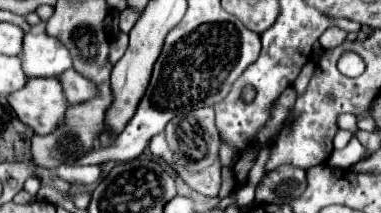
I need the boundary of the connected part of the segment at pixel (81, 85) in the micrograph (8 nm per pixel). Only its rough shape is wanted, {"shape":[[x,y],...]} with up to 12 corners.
{"shape":[[75,70],[59,76],[71,104],[97,96],[91,80]]}

